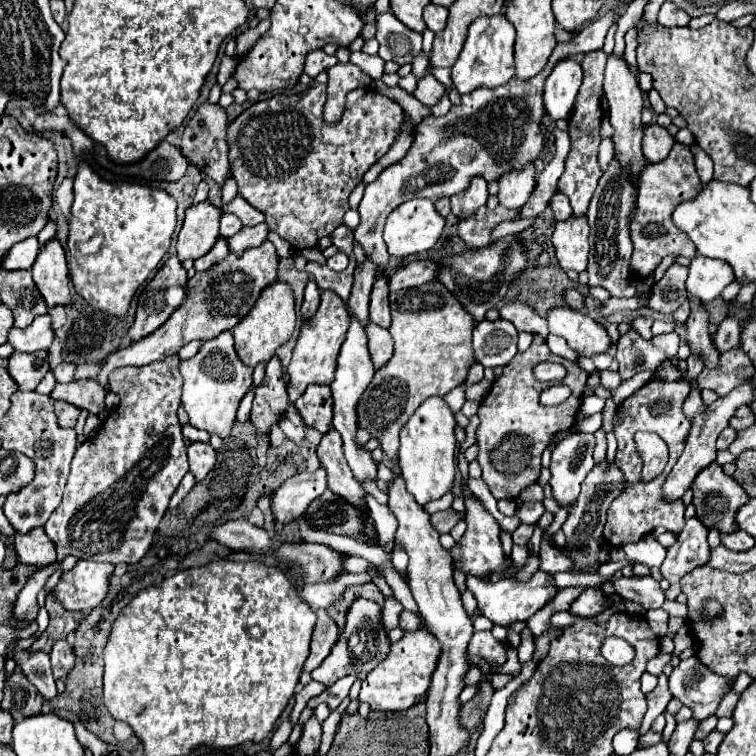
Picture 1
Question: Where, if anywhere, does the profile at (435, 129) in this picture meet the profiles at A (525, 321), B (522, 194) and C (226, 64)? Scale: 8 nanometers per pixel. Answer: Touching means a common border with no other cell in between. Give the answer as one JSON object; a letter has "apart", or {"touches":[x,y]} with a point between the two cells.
{"A":"apart","B":{"touches":[515,169]},"C":"apart"}

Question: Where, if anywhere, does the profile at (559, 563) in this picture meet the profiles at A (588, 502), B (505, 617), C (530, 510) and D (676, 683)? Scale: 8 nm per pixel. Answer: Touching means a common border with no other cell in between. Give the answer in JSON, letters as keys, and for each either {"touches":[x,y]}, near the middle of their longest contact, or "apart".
{"A":{"touches":[571,560]},"B":{"touches":[545,571]},"C":"apart","D":"apart"}

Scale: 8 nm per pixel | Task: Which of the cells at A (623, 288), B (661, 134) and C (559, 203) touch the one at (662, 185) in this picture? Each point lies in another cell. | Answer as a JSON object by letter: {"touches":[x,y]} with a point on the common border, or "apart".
{"A":{"touches":[631,253]},"B":{"touches":[665,157]},"C":"apart"}

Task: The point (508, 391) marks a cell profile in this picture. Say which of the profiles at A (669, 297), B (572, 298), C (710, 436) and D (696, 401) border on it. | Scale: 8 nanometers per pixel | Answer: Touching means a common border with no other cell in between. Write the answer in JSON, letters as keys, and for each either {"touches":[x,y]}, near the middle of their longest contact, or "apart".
{"A":"apart","B":"apart","C":"apart","D":"apart"}

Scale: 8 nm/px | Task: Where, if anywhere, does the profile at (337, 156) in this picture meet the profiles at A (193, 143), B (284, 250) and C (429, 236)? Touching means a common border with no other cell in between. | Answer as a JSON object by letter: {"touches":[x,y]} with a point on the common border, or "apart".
{"A":{"touches":[228,150]},"B":{"touches":[283,238]},"C":"apart"}

